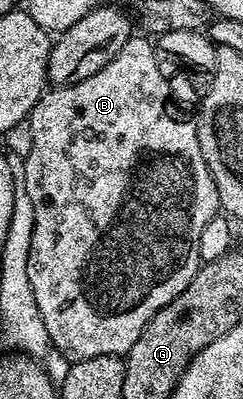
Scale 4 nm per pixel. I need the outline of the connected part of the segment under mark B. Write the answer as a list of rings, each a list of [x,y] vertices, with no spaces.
[[[128,38],[126,44],[122,44],[122,52],[118,52],[118,56],[114,56],[106,68],[94,72],[94,76],[86,76],[86,80],[70,82],[67,86],[45,89],[30,115],[34,145],[22,159],[22,181],[26,184],[30,204],[34,204],[34,236],[30,236],[30,260],[26,260],[26,276],[30,276],[30,288],[34,288],[34,300],[38,300],[38,312],[42,312],[49,343],[72,362],[86,360],[90,356],[127,356],[130,348],[134,348],[134,340],[142,336],[142,328],[146,328],[148,321],[159,310],[166,308],[174,296],[185,290],[190,280],[194,280],[202,265],[198,256],[198,236],[202,236],[202,228],[206,228],[206,224],[210,224],[210,220],[221,213],[218,188],[210,176],[210,168],[206,168],[206,160],[202,160],[195,121],[188,119],[187,122],[183,108],[176,106],[172,90],[160,71],[161,59],[157,47],[153,43],[151,46],[147,42],[149,39],[144,38]]]

